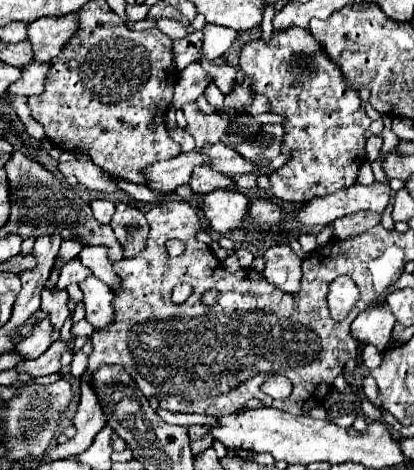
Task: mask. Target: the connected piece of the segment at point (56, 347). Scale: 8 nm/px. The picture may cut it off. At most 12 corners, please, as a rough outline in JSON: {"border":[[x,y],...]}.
{"border":[[58,339],[34,361],[22,361],[18,373],[44,377],[58,373],[66,341]]}

